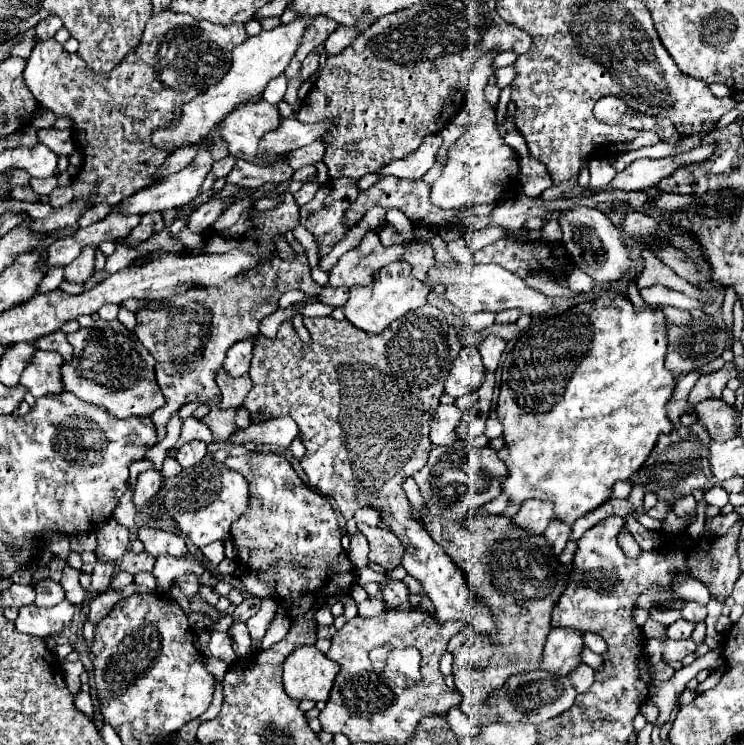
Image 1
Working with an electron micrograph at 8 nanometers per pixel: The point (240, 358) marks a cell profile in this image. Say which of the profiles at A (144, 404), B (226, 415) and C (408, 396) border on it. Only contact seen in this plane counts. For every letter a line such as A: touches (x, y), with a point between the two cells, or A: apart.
A: apart
B: apart
C: touches (252, 355)

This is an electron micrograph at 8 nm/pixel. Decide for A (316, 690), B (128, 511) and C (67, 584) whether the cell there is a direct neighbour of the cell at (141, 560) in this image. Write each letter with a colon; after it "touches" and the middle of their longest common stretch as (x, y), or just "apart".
A: apart
B: apart
C: apart

